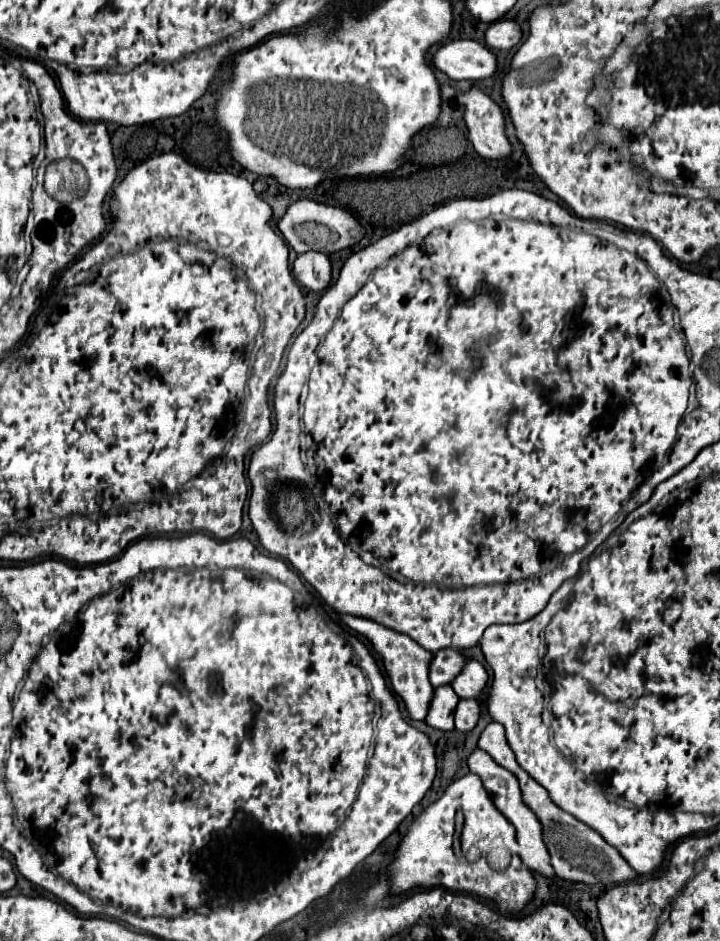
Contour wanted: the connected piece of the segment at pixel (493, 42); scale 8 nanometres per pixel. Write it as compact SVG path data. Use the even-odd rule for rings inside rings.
M497 20L485 32L485 44L491 50L511 50L521 40L521 28L513 20Z

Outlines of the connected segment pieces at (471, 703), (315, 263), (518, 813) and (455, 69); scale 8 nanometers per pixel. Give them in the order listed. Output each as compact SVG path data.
M469 698L469 700L461 700L457 704L457 710L455 710L455 728L461 730L461 732L469 732L475 728L479 720L479 704L477 700Z
M307 252L299 254L293 262L293 276L299 284L303 284L307 290L319 292L327 288L331 280L331 264L329 258L321 252Z
M479 748L471 752L471 756L469 756L469 760L467 760L467 766L469 766L469 770L471 770L473 774L477 774L477 776L483 780L483 786L485 786L487 794L491 796L495 808L515 826L515 832L517 832L517 834L515 834L515 840L517 840L517 846L519 846L519 856L521 856L521 860L523 860L527 866L531 866L531 870L535 870L535 872L539 872L539 874L555 876L553 870L551 870L551 864L549 864L547 848L545 848L545 844L543 844L543 840L541 840L541 824L539 824L539 820L535 818L535 814L523 804L517 778L515 778L509 770L501 768L487 752L483 752L483 750L479 750Z
M447 40L433 56L437 70L451 80L483 80L495 72L495 54L475 40Z

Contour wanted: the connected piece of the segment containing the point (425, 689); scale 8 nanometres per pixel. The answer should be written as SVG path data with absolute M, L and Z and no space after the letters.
M339 614L339 616L349 628L363 634L371 642L373 650L377 654L381 654L385 674L391 680L391 688L403 700L403 704L409 712L409 718L411 720L425 720L427 706L431 702L431 690L433 690L433 686L429 684L429 678L427 678L427 662L431 660L431 652L423 650L417 642L413 642L405 634L393 632L393 630L389 630L385 626L379 626L377 622L371 622L367 618L359 618L359 616L351 616L351 614Z

